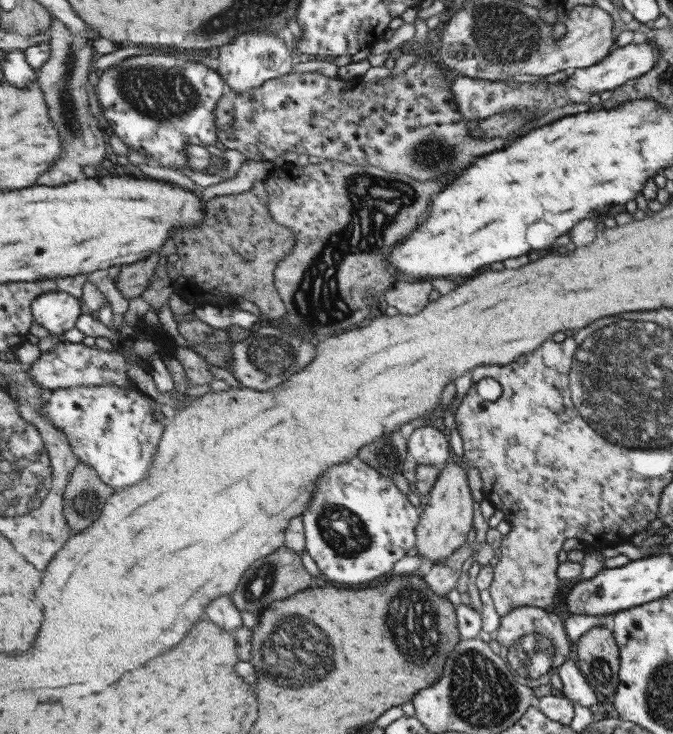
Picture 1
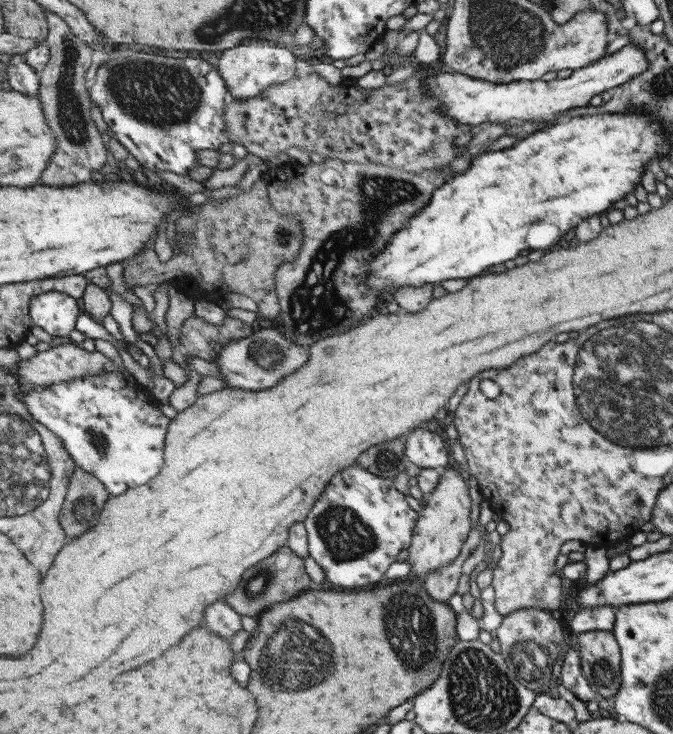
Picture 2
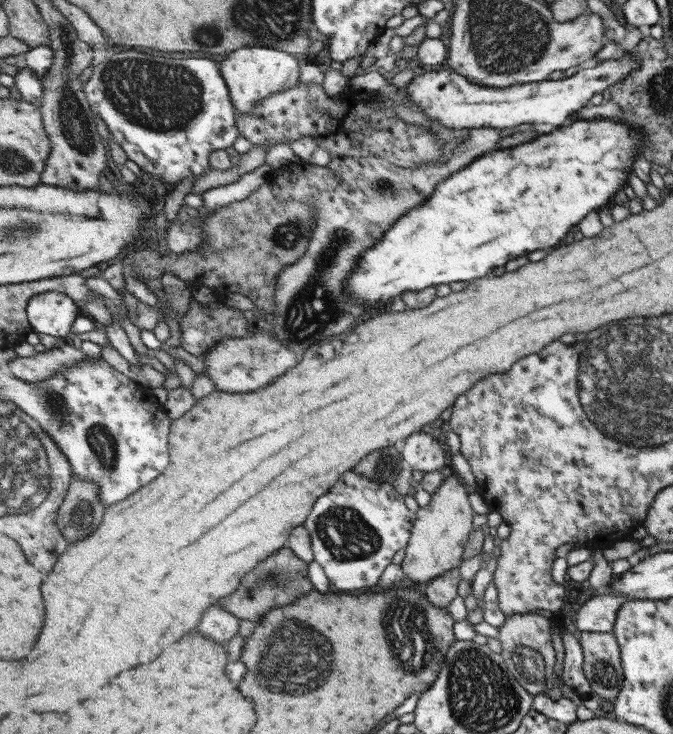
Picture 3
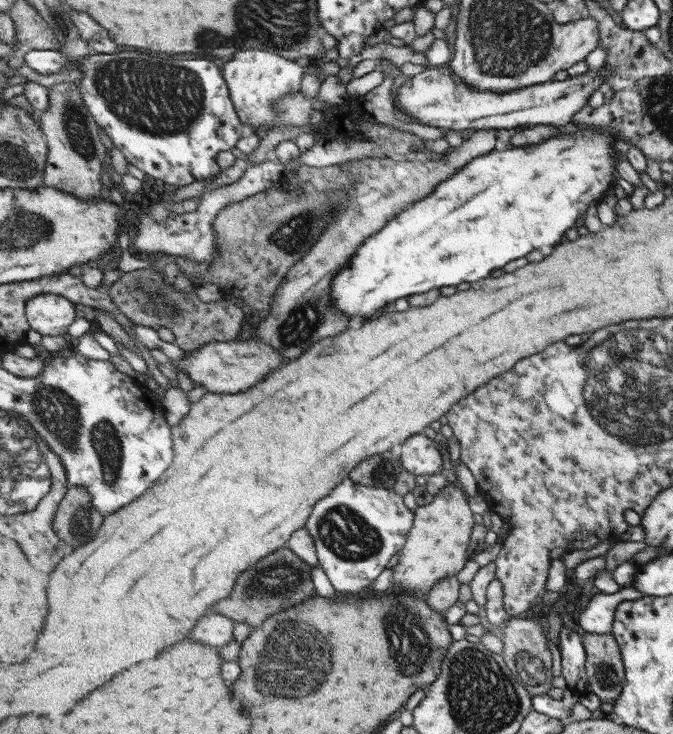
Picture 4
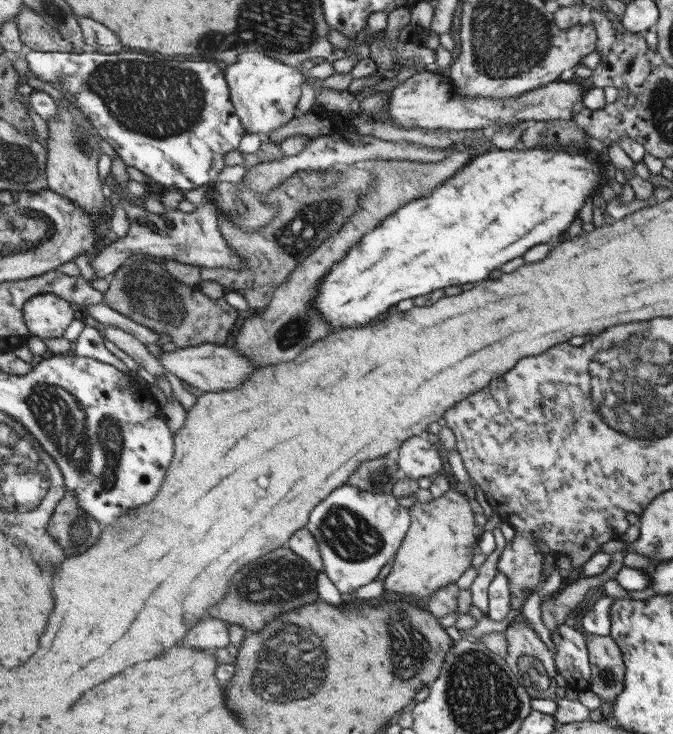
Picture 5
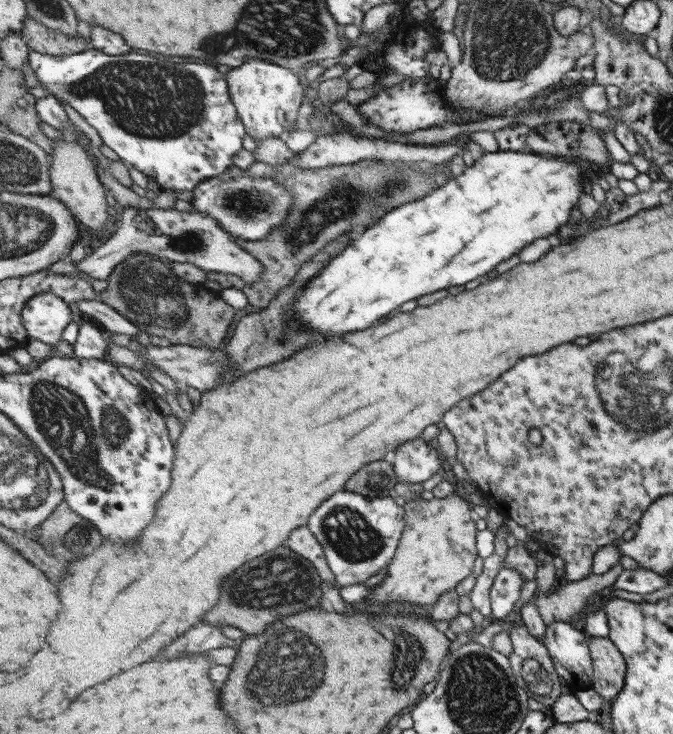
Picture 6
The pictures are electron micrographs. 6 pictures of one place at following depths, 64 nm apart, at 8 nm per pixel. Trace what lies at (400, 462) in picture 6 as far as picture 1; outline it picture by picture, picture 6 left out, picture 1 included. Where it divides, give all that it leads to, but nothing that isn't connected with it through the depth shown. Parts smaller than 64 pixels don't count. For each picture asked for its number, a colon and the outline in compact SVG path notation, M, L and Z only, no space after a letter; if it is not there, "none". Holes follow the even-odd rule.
1: M427 424L425 428L419 428L411 434L411 438L407 440L409 444L409 458L415 458L415 462L419 466L435 466L437 464L445 464L449 458L449 442L445 440L445 436L431 428L431 424Z
2: M421 428L409 434L405 454L407 462L415 464L421 470L447 464L447 450L443 446L443 440L435 432L425 432Z
3: M413 434L407 438L403 446L403 460L405 468L419 470L419 472L437 472L437 468L443 466L443 450L437 444L437 440L431 438L431 434Z
4: M423 434L409 438L403 444L399 460L405 472L413 476L425 476L425 474L433 476L433 472L437 472L441 466L441 456L439 450L435 448L435 442Z
5: M421 436L411 438L403 444L403 448L399 450L397 462L399 462L403 476L407 476L411 480L425 478L441 468L441 460L439 460L437 450L433 448L433 444L421 440Z

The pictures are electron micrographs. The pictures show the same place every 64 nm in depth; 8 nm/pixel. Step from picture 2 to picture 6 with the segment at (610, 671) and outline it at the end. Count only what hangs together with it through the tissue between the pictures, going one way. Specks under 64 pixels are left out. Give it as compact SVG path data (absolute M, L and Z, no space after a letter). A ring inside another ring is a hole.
M591 638L589 652L593 660L591 688L605 700L613 700L621 692L625 682L625 660L621 652L615 648L615 644L607 638Z

